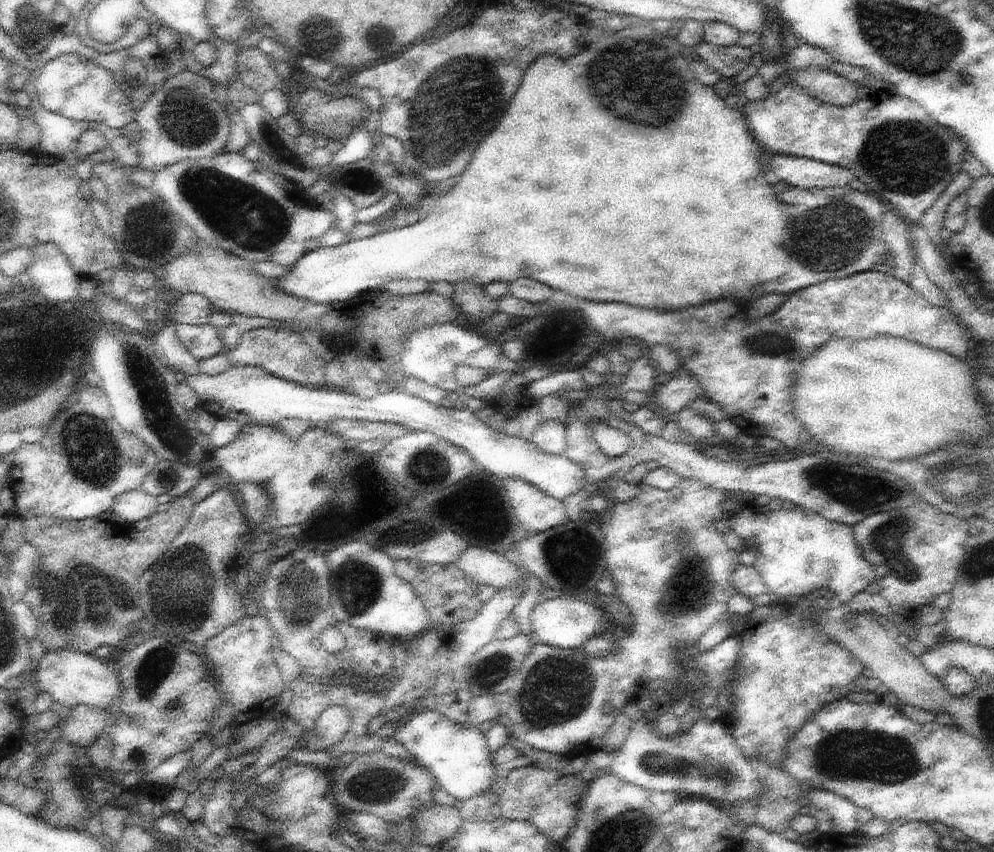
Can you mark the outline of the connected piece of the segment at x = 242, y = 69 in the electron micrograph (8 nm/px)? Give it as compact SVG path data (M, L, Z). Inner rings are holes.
M259 47L238 52L238 79L260 96L269 90L285 90L274 61Z

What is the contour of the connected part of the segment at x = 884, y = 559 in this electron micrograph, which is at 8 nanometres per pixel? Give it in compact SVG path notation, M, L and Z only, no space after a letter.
M931 502L878 512L853 525L854 536L876 570L879 594L888 600L896 614L918 620L922 608L931 600L956 586L960 566L966 556L967 542L974 526L967 519L943 513Z

